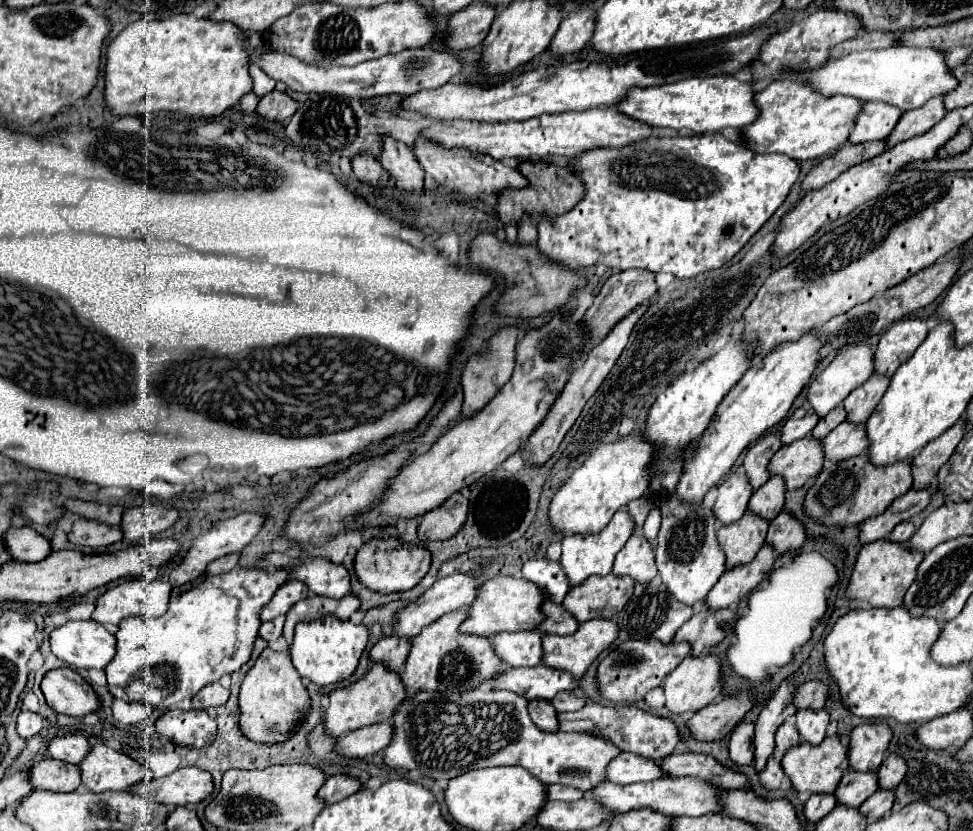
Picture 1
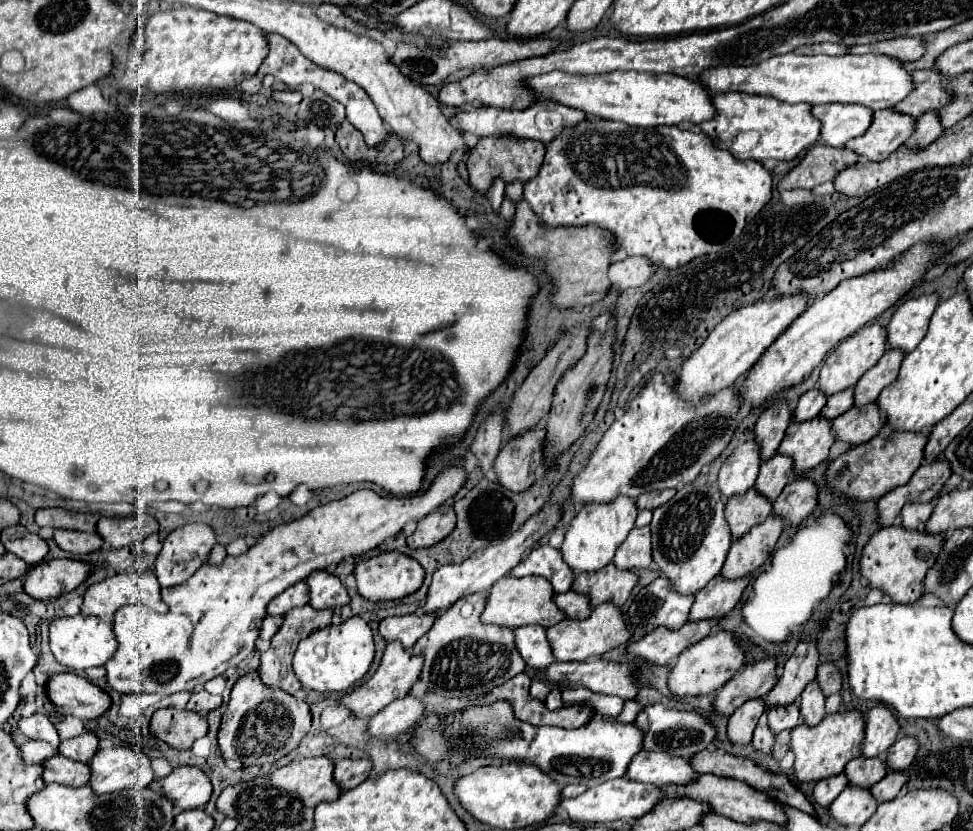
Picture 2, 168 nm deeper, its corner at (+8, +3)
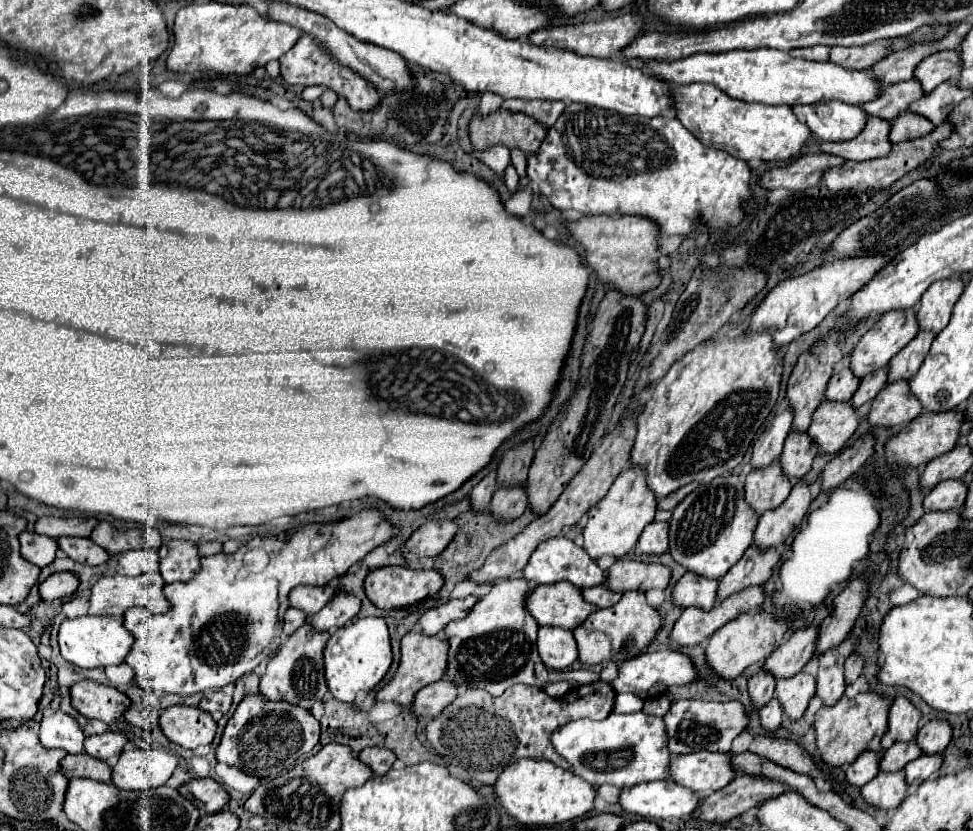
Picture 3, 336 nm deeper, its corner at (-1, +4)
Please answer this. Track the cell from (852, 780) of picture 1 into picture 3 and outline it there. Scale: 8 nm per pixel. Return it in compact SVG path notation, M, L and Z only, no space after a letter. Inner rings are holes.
M895 743L893 747L889 747L887 751L883 751L885 755L881 757L879 763L879 771L901 771L909 761L921 757L921 749L913 743ZM913 749L913 751L911 751Z

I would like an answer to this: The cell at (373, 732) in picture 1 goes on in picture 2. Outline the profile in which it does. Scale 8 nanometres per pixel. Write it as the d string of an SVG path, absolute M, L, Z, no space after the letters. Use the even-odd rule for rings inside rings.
M406 694L404 698L394 700L388 704L382 712L372 716L370 720L370 734L372 736L394 736L408 730L412 724L416 724L422 714L426 712L426 702L420 698L414 698Z

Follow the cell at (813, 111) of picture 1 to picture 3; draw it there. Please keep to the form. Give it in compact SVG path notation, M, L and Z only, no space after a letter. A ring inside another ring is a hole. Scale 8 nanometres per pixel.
M707 83L679 85L673 89L677 119L707 147L723 149L737 159L763 159L763 161L789 161L801 155L803 145L809 141L811 131L785 105L741 103L729 99L721 89Z

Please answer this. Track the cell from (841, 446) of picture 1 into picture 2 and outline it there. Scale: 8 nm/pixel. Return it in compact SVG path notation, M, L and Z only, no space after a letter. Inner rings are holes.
M870 402L866 406L854 406L848 412L840 414L836 420L832 420L832 428L838 440L856 446L872 440L884 428L884 416L878 408L878 402Z

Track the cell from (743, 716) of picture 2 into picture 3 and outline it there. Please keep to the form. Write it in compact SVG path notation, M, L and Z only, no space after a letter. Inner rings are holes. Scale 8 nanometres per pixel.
M757 671L751 679L749 679L749 699L751 705L755 707L755 711L759 711L761 707L765 707L763 703L771 701L775 691L775 679L763 671Z

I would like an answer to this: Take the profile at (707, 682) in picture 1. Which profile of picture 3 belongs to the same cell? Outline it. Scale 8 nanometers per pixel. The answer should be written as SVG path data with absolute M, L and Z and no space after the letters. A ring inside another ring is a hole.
M753 611L747 615L739 615L731 623L723 625L719 631L715 631L705 647L705 661L715 671L715 675L723 681L731 681L739 677L747 667L755 663L763 663L783 641L787 633L785 621L775 621L769 613Z

